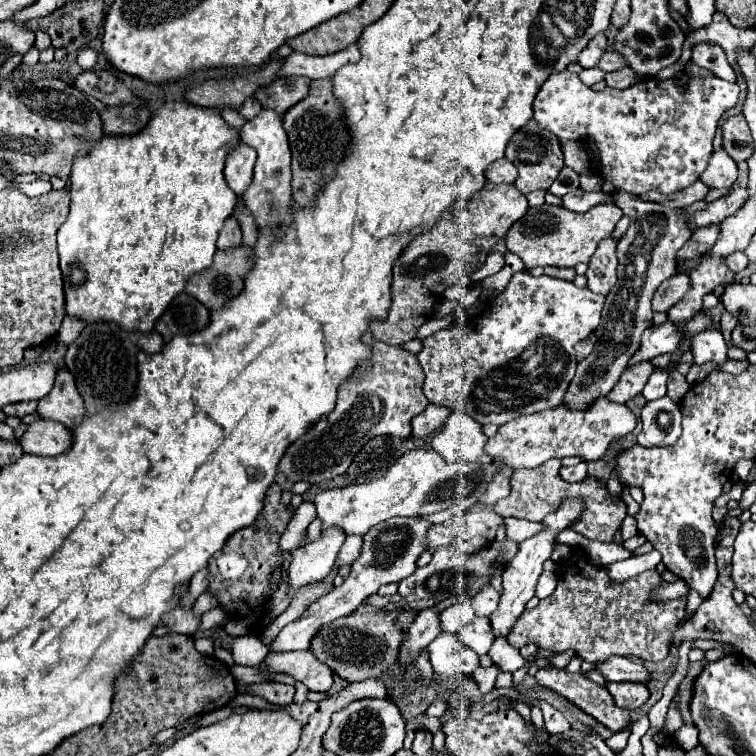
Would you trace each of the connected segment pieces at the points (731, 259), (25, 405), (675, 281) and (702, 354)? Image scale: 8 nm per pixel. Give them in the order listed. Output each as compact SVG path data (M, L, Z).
M736 252L736 254L728 254L728 268L732 272L742 272L748 266L748 256L746 252Z
M18 402L18 404L10 404L10 406L4 406L2 412L6 416L18 416L22 418L24 414L30 414L30 412L36 412L36 402Z
M674 274L672 278L664 280L654 294L652 308L656 312L670 310L676 302L680 302L680 298L684 298L684 294L688 292L688 286L692 286L692 282L688 282L688 274Z
M704 330L690 340L690 350L696 364L716 362L724 364L728 360L728 346L720 330Z

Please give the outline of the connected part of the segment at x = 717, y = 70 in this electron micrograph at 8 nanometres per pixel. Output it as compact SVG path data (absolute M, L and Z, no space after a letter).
M696 44L692 48L692 62L698 64L700 68L712 70L718 78L736 82L736 74L726 60L726 52L716 44Z

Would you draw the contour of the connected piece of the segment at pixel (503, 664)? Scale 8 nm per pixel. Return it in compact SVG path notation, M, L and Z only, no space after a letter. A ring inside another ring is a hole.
M496 638L488 654L492 656L494 664L500 666L502 672L516 672L518 668L528 664L528 660L520 654L520 650L510 646L506 638Z

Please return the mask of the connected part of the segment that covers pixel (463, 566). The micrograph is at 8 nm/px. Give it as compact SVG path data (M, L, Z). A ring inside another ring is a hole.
M506 538L502 544L492 542L490 546L486 546L476 556L466 556L452 546L450 548L438 548L434 552L434 558L426 566L416 568L414 574L410 574L408 578L404 578L400 582L398 592L400 592L400 596L406 598L406 608L410 608L410 610L422 610L422 608L434 606L442 600L458 598L466 592L470 596L474 596L484 584L490 582L490 564L500 556L500 552L504 552L504 558L510 560L516 554L516 550L518 550L518 544L510 538Z

